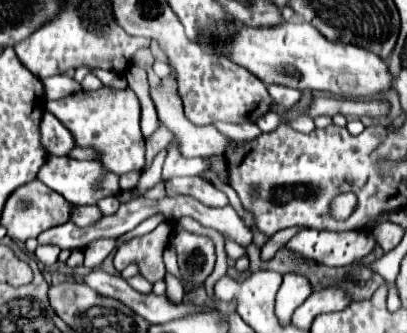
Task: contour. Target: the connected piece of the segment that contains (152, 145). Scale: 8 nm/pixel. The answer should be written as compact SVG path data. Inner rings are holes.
M159 126L159 130L151 138L147 138L147 162L145 162L145 170L151 166L151 162L157 156L157 152L161 152L163 148L169 146L171 138L173 138L171 132L165 130L163 126Z

